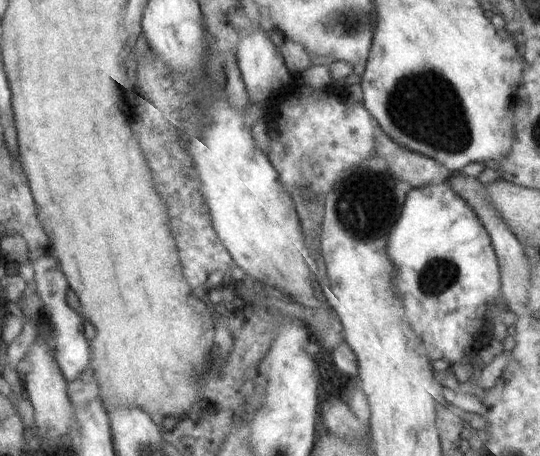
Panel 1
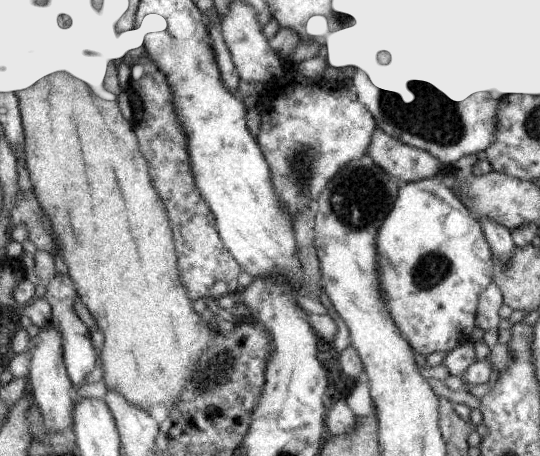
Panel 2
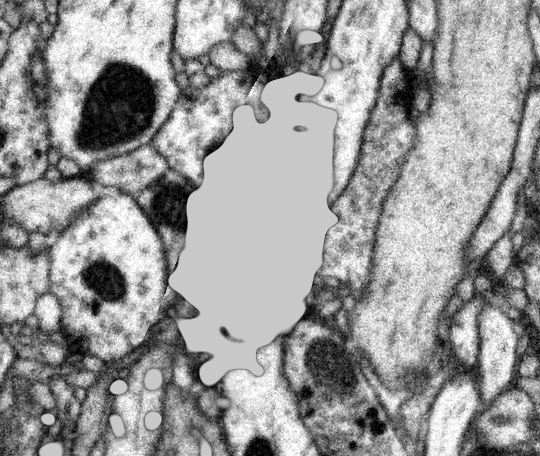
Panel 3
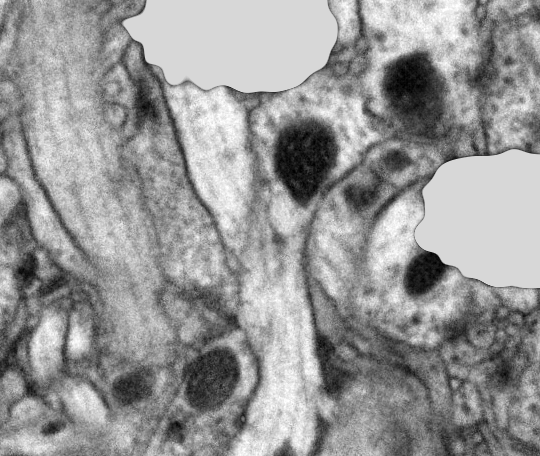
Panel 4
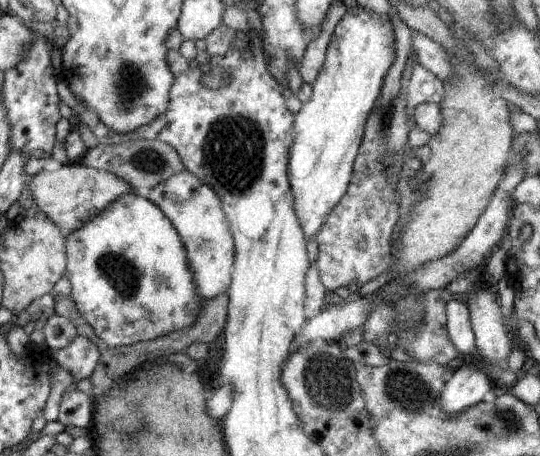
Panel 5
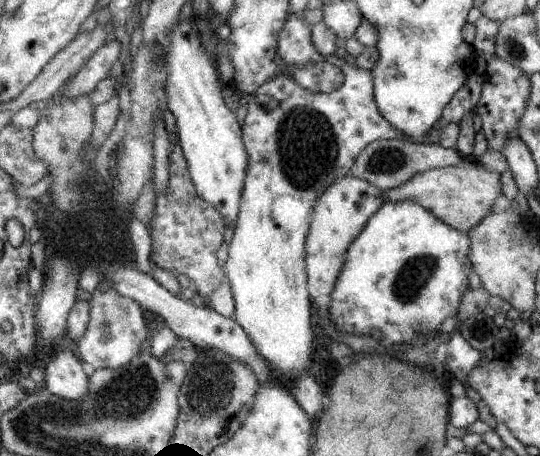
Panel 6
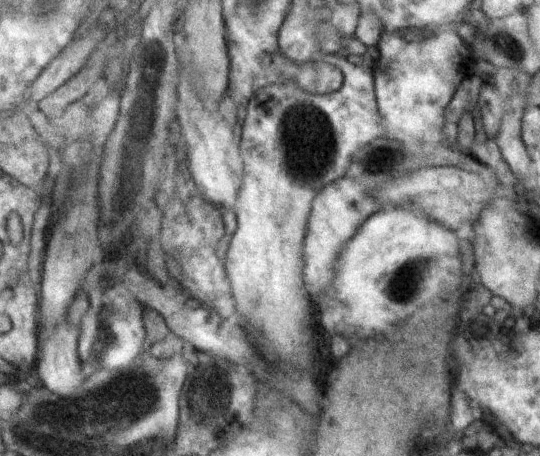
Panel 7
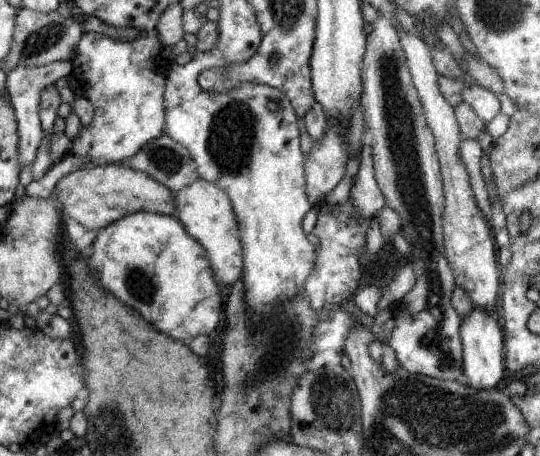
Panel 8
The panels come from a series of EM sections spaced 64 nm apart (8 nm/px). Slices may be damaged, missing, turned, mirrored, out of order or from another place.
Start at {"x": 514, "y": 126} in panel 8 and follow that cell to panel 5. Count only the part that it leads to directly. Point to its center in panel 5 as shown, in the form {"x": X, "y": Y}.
{"x": 526, "y": 148}

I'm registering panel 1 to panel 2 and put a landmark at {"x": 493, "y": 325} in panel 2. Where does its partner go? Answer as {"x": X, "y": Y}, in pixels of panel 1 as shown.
{"x": 500, "y": 332}

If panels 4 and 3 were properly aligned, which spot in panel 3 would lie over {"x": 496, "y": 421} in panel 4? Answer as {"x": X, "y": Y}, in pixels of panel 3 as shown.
{"x": 38, "y": 430}

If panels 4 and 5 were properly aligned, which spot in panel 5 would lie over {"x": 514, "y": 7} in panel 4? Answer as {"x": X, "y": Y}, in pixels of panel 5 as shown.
{"x": 25, "y": 7}

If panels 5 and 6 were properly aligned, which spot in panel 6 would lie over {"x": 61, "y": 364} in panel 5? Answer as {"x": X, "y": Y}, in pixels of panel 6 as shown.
{"x": 478, "y": 364}

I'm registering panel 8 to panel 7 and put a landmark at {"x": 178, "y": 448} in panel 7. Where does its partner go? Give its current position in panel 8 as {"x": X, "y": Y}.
{"x": 361, "y": 448}

